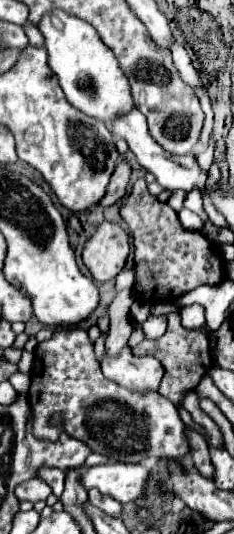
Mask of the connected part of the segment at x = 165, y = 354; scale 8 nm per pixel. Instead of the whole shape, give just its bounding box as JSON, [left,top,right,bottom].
[131,312,213,408]

